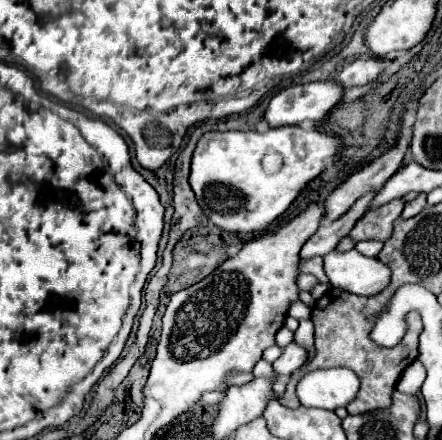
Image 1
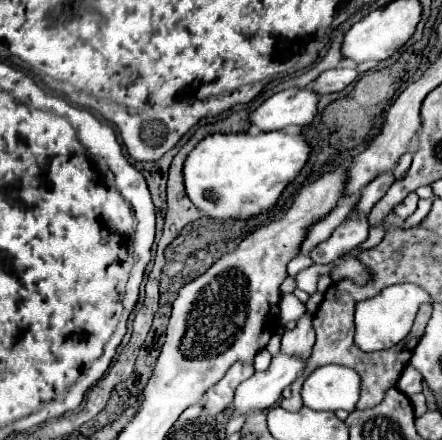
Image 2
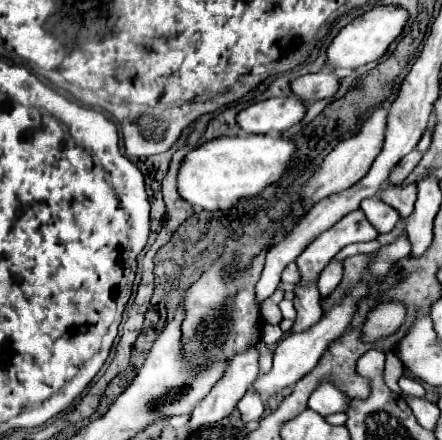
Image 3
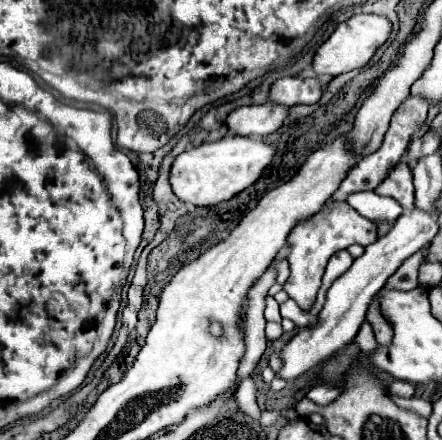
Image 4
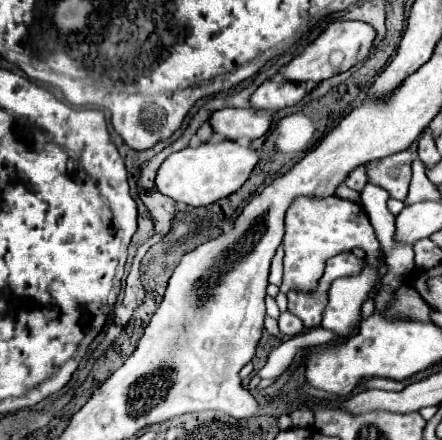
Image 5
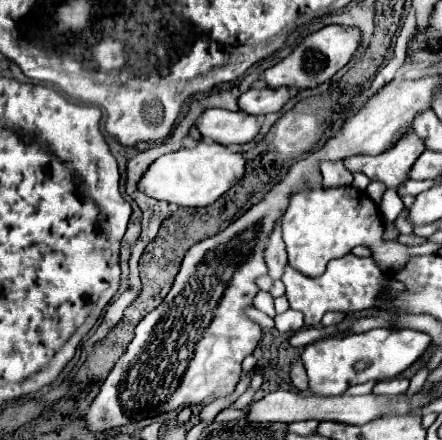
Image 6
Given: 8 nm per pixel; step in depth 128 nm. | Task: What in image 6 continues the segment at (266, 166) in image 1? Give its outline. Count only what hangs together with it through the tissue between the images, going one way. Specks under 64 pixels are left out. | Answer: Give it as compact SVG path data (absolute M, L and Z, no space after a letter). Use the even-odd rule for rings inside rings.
M200 140L194 148L180 148L160 156L142 176L138 188L156 200L166 200L178 206L210 206L244 176L244 170L246 160L240 152Z

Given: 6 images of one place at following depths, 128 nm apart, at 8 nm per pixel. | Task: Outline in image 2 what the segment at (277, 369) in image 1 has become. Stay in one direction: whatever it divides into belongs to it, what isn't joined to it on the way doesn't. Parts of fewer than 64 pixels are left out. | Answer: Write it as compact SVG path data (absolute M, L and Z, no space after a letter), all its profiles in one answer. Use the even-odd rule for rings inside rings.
M304 314L298 320L298 326L294 330L288 330L282 336L282 352L288 352L288 356L300 356L300 360L308 360L314 346L314 328L312 328L312 316Z

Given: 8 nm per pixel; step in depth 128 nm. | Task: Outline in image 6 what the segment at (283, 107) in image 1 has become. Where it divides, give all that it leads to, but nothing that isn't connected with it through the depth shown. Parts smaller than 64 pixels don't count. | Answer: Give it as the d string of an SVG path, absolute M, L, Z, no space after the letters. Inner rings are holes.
M206 110L200 118L198 130L204 138L212 138L224 146L246 144L260 132L260 118L248 116L246 112L232 110Z

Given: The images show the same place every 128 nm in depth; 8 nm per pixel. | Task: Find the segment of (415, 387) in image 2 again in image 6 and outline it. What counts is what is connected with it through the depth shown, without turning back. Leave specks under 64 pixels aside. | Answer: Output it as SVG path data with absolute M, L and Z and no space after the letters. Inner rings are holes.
M392 378L392 380L380 380L374 386L374 394L404 394L408 390L408 380L406 378Z

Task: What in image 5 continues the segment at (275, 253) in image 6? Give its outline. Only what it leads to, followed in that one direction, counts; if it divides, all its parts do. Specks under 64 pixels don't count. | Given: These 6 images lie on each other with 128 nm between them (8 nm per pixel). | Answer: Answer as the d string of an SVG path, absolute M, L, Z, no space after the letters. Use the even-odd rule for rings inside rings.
M278 248L276 256L272 258L272 268L270 268L270 284L280 284L282 282L282 258L284 258L284 250Z

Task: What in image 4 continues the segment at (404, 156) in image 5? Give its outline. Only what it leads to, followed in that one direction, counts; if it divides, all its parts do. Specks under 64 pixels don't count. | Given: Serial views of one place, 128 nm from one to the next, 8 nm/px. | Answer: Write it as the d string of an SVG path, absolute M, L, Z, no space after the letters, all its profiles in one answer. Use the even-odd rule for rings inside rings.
M400 162L390 174L388 178L374 190L380 196L388 196L394 198L398 204L402 204L402 208L406 212L414 210L414 186L412 186L412 170Z

